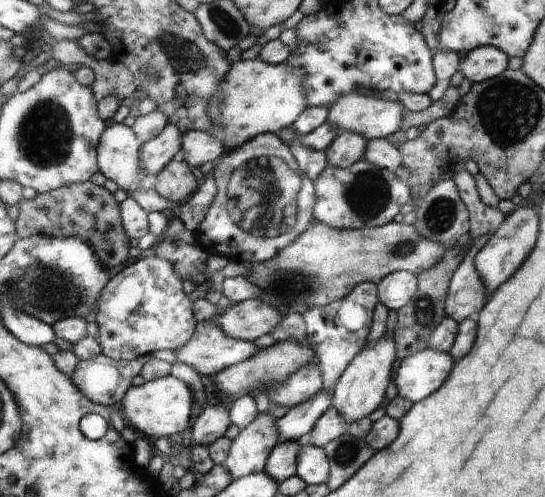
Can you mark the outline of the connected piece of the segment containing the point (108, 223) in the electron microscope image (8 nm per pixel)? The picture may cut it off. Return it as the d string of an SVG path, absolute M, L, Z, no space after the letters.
M92 182L69 184L52 192L38 193L34 199L21 203L21 215L17 220L21 237L42 233L82 237L92 243L100 259L104 259L104 265L122 265L128 259L128 237L123 221L120 221L118 203L112 195L103 186L94 185Z

